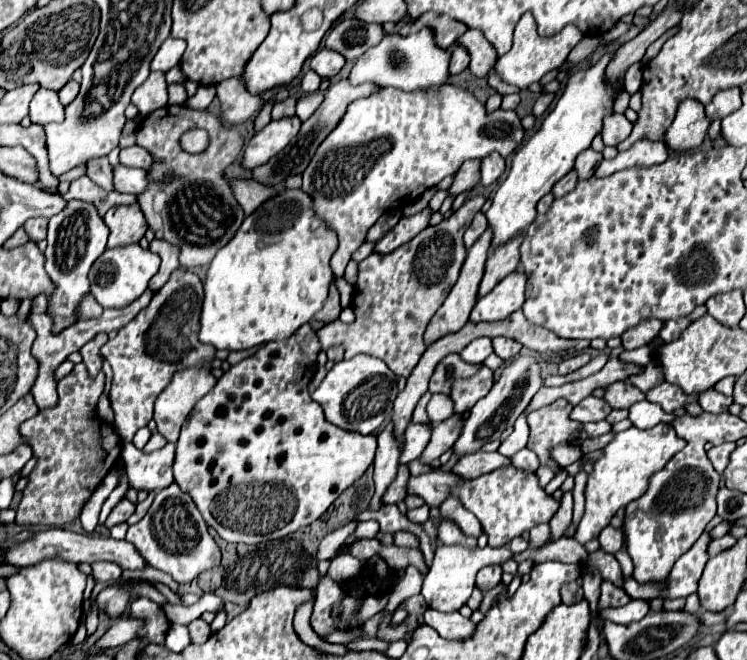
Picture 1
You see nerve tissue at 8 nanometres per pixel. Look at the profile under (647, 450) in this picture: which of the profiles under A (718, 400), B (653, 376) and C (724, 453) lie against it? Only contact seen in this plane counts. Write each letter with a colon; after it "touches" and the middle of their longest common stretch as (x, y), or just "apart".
A: apart
B: apart
C: apart

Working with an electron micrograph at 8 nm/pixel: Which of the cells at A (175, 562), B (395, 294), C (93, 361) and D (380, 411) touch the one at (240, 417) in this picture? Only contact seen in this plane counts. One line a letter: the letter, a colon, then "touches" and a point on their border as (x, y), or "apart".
A: touches (194, 504)
B: touches (318, 340)
C: apart
D: touches (336, 424)

